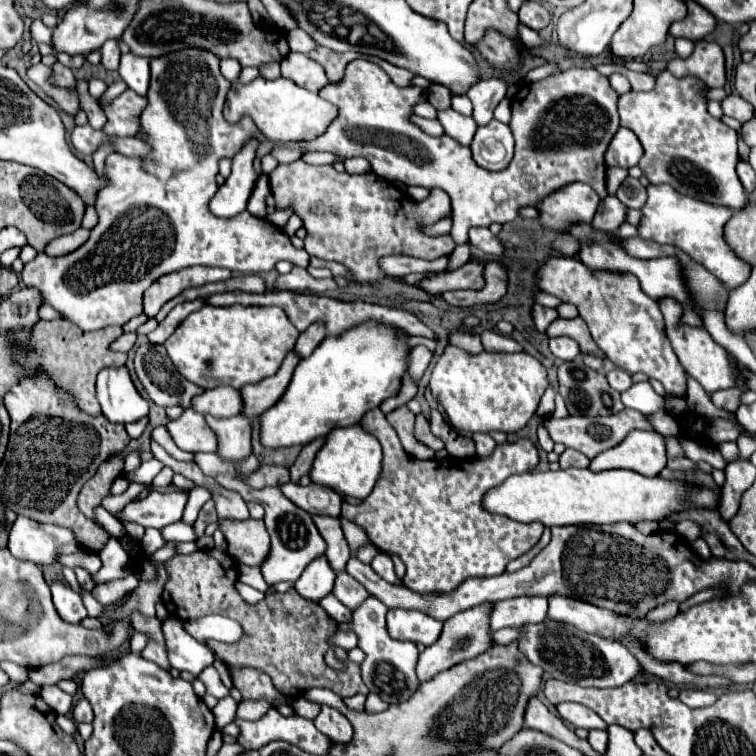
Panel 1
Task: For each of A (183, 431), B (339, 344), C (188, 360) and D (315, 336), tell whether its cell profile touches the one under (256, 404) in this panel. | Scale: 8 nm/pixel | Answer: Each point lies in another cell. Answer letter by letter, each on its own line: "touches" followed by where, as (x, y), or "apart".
A: apart
B: touches (285, 391)
C: touches (269, 375)
D: touches (297, 353)

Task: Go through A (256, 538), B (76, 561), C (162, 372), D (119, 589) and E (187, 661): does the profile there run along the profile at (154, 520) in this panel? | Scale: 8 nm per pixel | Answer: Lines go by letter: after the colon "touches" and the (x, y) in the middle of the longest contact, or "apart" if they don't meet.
A: apart
B: apart
C: apart
D: apart
E: apart

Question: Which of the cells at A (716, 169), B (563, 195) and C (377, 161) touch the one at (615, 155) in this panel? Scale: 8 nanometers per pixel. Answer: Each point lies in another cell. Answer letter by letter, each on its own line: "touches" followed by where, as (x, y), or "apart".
A: touches (638, 141)
B: apart
C: touches (607, 148)

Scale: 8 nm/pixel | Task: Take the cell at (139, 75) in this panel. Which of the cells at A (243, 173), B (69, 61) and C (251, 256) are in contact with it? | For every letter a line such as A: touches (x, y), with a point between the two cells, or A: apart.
A: apart
B: apart
C: touches (149, 77)

